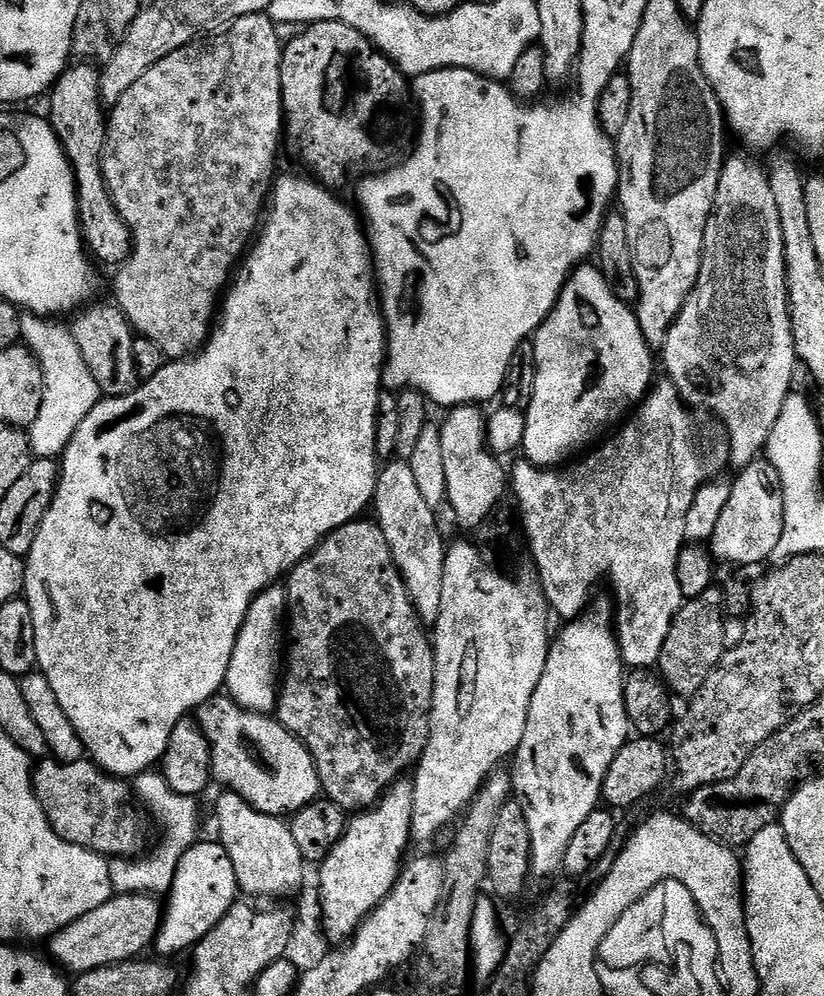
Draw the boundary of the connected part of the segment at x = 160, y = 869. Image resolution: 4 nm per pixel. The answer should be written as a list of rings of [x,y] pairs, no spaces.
[[[160,770],[138,773],[134,777],[134,796],[146,809],[147,815],[159,827],[161,824],[168,833],[165,834],[164,841],[160,845],[157,843],[151,851],[139,858],[113,859],[108,866],[110,882],[113,889],[120,894],[142,894],[164,898],[174,886],[174,876],[178,871],[182,856],[190,850],[201,835],[199,834],[200,808],[196,805],[199,803],[191,796],[178,794],[178,790],[171,788],[170,782],[166,782],[163,771]]]

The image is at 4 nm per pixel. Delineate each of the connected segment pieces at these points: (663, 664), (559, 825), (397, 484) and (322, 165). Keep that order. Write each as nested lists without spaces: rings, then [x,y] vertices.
[[[714,586],[710,590],[706,590],[705,594],[699,595],[696,599],[687,600],[681,605],[678,614],[675,615],[674,622],[671,623],[670,631],[666,636],[665,645],[659,655],[657,664],[661,679],[675,697],[683,695],[683,699],[689,700],[696,696],[698,690],[702,688],[703,683],[713,672],[714,667],[724,657],[727,652],[725,622],[724,597],[721,587]]]
[[[597,599],[591,605],[590,610],[585,612],[583,616],[578,616],[575,620],[565,623],[563,625],[564,629],[560,632],[560,637],[557,640],[555,637],[551,641],[548,649],[546,670],[542,674],[542,679],[538,681],[538,690],[534,690],[534,698],[530,698],[530,714],[526,718],[526,734],[522,734],[522,742],[516,747],[514,753],[516,768],[513,767],[511,769],[512,786],[515,795],[524,803],[526,826],[530,830],[530,850],[532,851],[530,872],[533,877],[552,875],[552,877],[555,877],[563,869],[566,850],[570,846],[570,838],[574,838],[574,833],[578,830],[578,826],[582,826],[582,822],[586,822],[586,818],[590,818],[590,814],[597,811],[598,805],[602,800],[600,791],[602,790],[602,782],[606,778],[606,770],[610,770],[610,762],[614,762],[614,754],[618,754],[618,750],[622,750],[622,746],[627,744],[630,739],[630,725],[626,702],[624,701],[626,665],[620,656],[620,644],[616,641],[614,604],[611,599],[599,600]]]
[[[392,460],[387,464],[389,465],[385,469],[383,467],[377,473],[376,478],[372,503],[373,509],[376,508],[376,513],[374,513],[376,521],[383,530],[383,534],[386,535],[391,556],[394,558],[395,565],[398,566],[399,574],[411,596],[411,600],[415,604],[416,613],[426,626],[434,626],[438,620],[438,615],[441,614],[442,583],[445,574],[445,554],[448,546],[447,543],[444,544],[442,534],[437,526],[437,513],[435,509],[427,505],[426,498],[422,497],[422,493],[420,493],[415,482],[414,472],[407,461]]]
[[[327,20],[317,24],[309,24],[292,41],[283,45],[282,54],[282,98],[284,99],[284,115],[286,117],[286,136],[292,139],[292,144],[296,147],[296,156],[305,164],[307,175],[318,184],[323,184],[329,190],[341,190],[348,183],[353,183],[352,176],[355,178],[363,177],[365,174],[379,174],[397,164],[408,155],[414,144],[414,129],[417,127],[418,120],[414,115],[414,93],[410,87],[409,77],[396,69],[388,57],[381,54],[378,49],[370,43],[366,37],[346,26],[337,20]]]

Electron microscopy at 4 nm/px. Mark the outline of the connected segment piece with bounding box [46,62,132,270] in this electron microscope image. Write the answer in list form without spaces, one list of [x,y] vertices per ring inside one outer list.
[[[76,62],[65,68],[50,89],[46,116],[68,156],[76,179],[80,235],[85,247],[97,265],[105,264],[116,270],[130,258],[132,231],[126,222],[122,222],[122,214],[118,214],[102,168],[108,122],[105,105],[100,99],[100,75],[97,65],[92,62]]]

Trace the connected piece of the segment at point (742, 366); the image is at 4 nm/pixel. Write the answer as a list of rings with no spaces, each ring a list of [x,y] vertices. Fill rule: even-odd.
[[[729,155],[722,166],[722,174],[718,178],[718,194],[714,198],[712,217],[706,222],[706,238],[704,239],[704,253],[702,266],[698,274],[698,282],[688,296],[688,301],[682,306],[678,318],[670,326],[670,334],[666,334],[666,342],[662,349],[664,355],[664,368],[667,379],[673,386],[684,403],[693,410],[705,408],[708,412],[716,412],[715,419],[726,429],[728,444],[732,447],[731,463],[737,469],[742,469],[752,463],[765,451],[765,444],[770,438],[774,422],[778,421],[778,414],[782,411],[782,404],[786,401],[788,393],[793,391],[792,375],[798,369],[794,334],[792,333],[792,311],[788,305],[788,279],[786,278],[786,258],[782,246],[782,222],[778,218],[778,205],[774,203],[774,190],[768,185],[768,173],[760,169],[748,156]]]

